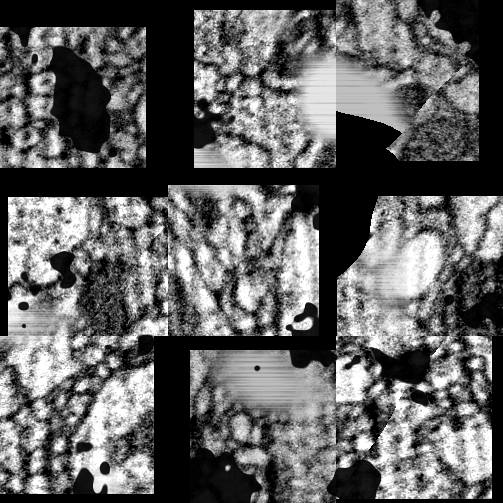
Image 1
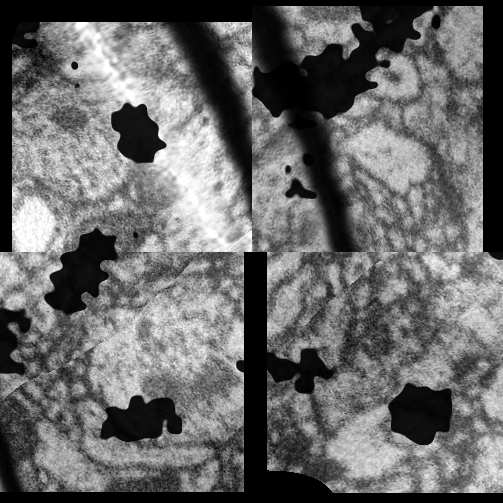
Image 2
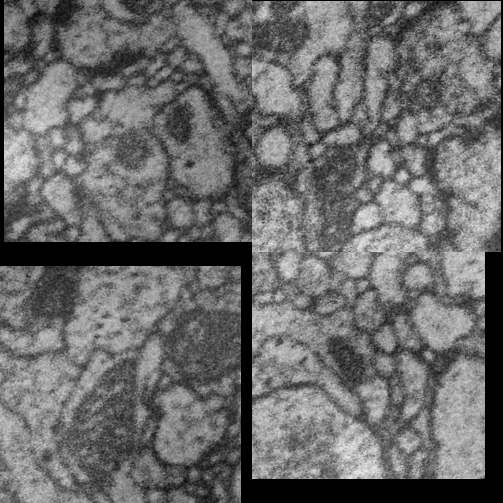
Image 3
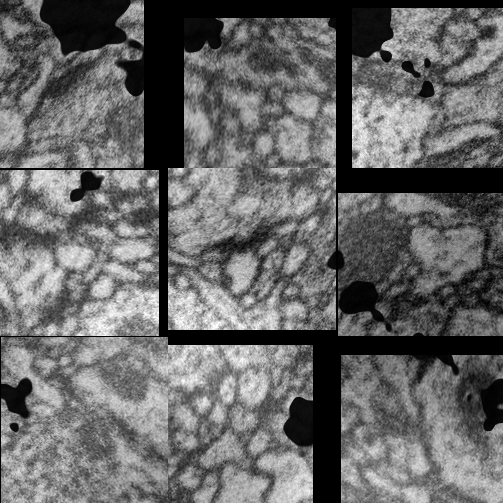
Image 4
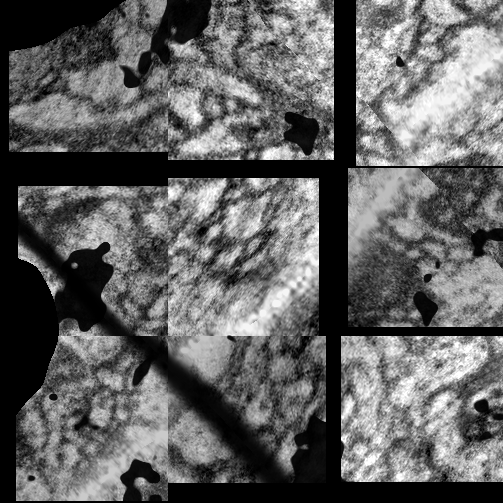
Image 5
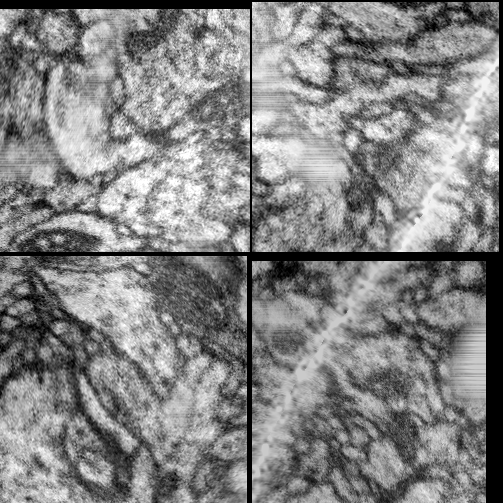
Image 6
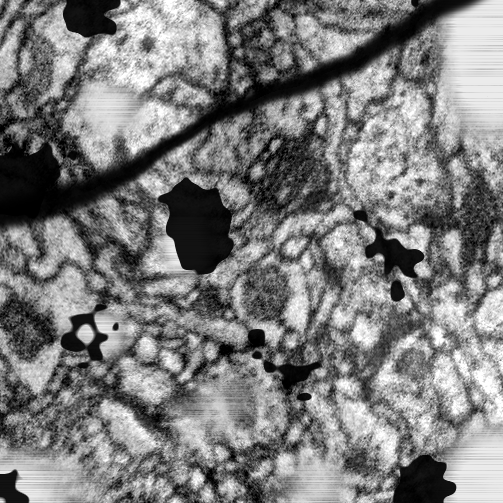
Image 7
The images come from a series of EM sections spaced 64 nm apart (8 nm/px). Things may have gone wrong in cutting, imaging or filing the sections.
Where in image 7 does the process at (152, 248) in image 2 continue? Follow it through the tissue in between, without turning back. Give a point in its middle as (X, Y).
(450, 246)

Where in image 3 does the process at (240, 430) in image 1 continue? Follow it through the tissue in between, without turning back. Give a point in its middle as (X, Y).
(408, 132)

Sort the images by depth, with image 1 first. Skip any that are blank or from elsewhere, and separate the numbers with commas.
1, 2, 3, 4, 5, 6, 7

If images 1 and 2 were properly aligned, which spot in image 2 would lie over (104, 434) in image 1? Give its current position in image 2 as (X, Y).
(120, 343)

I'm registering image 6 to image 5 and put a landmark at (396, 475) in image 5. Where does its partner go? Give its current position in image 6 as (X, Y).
(192, 497)

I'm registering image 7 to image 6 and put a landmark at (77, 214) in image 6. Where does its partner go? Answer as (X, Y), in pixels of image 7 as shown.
(399, 57)

